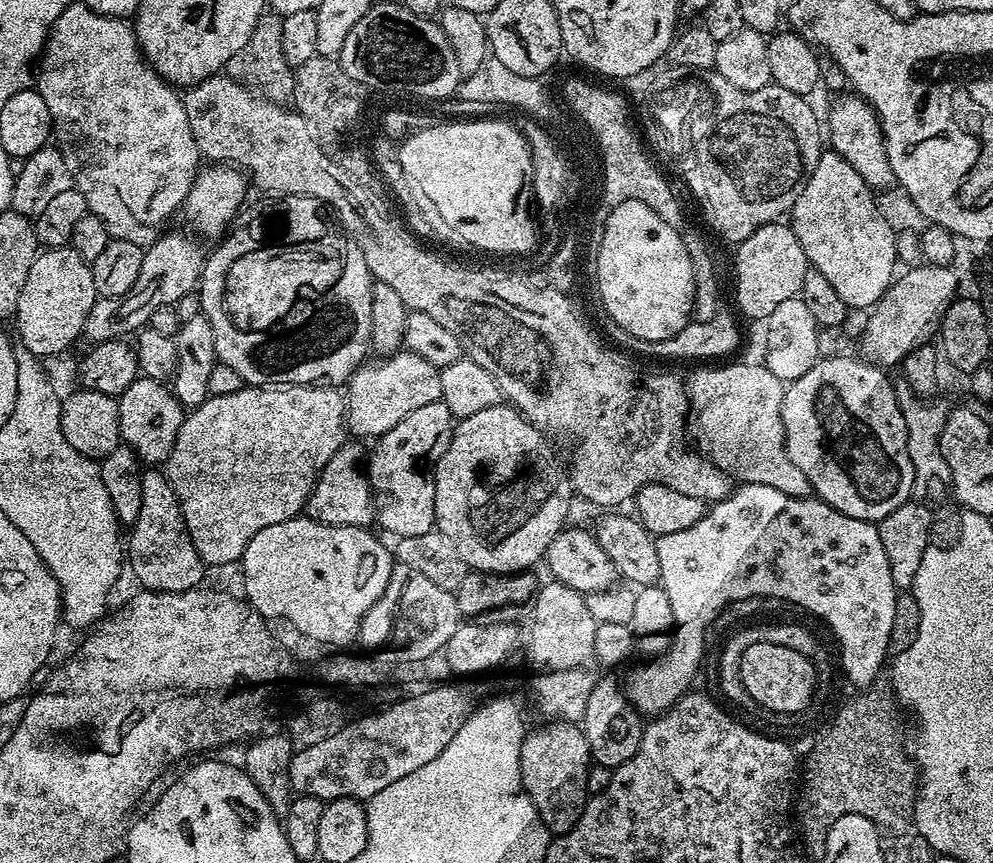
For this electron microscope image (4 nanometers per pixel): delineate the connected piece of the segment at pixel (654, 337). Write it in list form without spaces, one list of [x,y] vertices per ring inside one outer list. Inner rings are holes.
[[[637,200],[614,206],[606,219],[596,258],[603,315],[634,338],[662,342],[677,335],[693,319],[694,267],[679,236],[677,229]]]

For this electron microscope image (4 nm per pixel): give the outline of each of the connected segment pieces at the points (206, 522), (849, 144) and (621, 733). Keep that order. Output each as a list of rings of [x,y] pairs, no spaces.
[[[286,384],[283,386],[245,386],[240,388],[234,394],[222,394],[221,396],[209,396],[207,400],[203,400],[196,408],[191,409],[185,415],[182,426],[178,430],[178,438],[174,442],[172,447],[172,453],[169,454],[166,461],[166,475],[170,486],[174,490],[174,494],[178,498],[180,503],[180,509],[182,510],[182,518],[184,519],[184,525],[186,530],[190,534],[190,542],[194,542],[194,550],[198,550],[200,559],[204,561],[205,565],[212,566],[212,564],[232,564],[235,562],[243,561],[244,551],[246,546],[250,542],[250,538],[254,538],[254,534],[258,534],[258,530],[266,530],[266,526],[274,526],[278,522],[286,522],[287,520],[297,519],[301,515],[301,512],[305,509],[308,503],[308,496],[312,492],[312,488],[316,485],[316,478],[319,476],[320,471],[326,466],[326,462],[330,462],[330,458],[334,458],[334,454],[343,444],[346,443],[346,400],[343,395],[340,396],[335,387],[332,386],[321,386],[320,384]]]
[[[840,94],[835,97],[832,109],[828,112],[828,124],[826,120],[826,140],[830,143],[831,151],[838,153],[862,176],[865,183],[873,190],[893,187],[892,171],[884,145],[884,135],[880,129],[880,118],[876,115],[871,104],[864,103],[864,99],[855,94]]]
[[[612,674],[601,675],[594,690],[590,690],[590,698],[586,698],[586,710],[582,717],[584,737],[588,740],[593,761],[615,770],[630,758],[634,758],[644,733],[644,726],[645,721],[629,702],[621,681],[619,684]]]

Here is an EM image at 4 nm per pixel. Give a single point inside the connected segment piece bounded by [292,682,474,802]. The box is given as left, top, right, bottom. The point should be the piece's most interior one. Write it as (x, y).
(359, 761)

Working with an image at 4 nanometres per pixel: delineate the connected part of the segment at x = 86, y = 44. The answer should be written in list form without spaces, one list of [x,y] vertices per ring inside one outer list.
[[[73,2],[69,8],[62,10],[62,14],[58,14],[58,18],[52,23],[52,29],[48,31],[48,40],[44,44],[43,53],[38,60],[38,71],[34,76],[34,87],[37,92],[42,94],[42,102],[46,102],[46,110],[50,110],[55,143],[72,175],[74,187],[80,191],[82,198],[86,198],[89,213],[97,216],[107,226],[109,237],[134,242],[141,246],[151,244],[157,236],[161,235],[162,229],[165,227],[163,224],[175,212],[177,215],[183,209],[184,199],[190,194],[190,186],[194,182],[196,173],[202,167],[202,157],[194,142],[194,134],[190,134],[190,122],[186,118],[181,93],[167,81],[161,79],[156,69],[141,56],[140,47],[136,44],[133,25],[124,18],[98,14],[86,7],[83,2]]]

